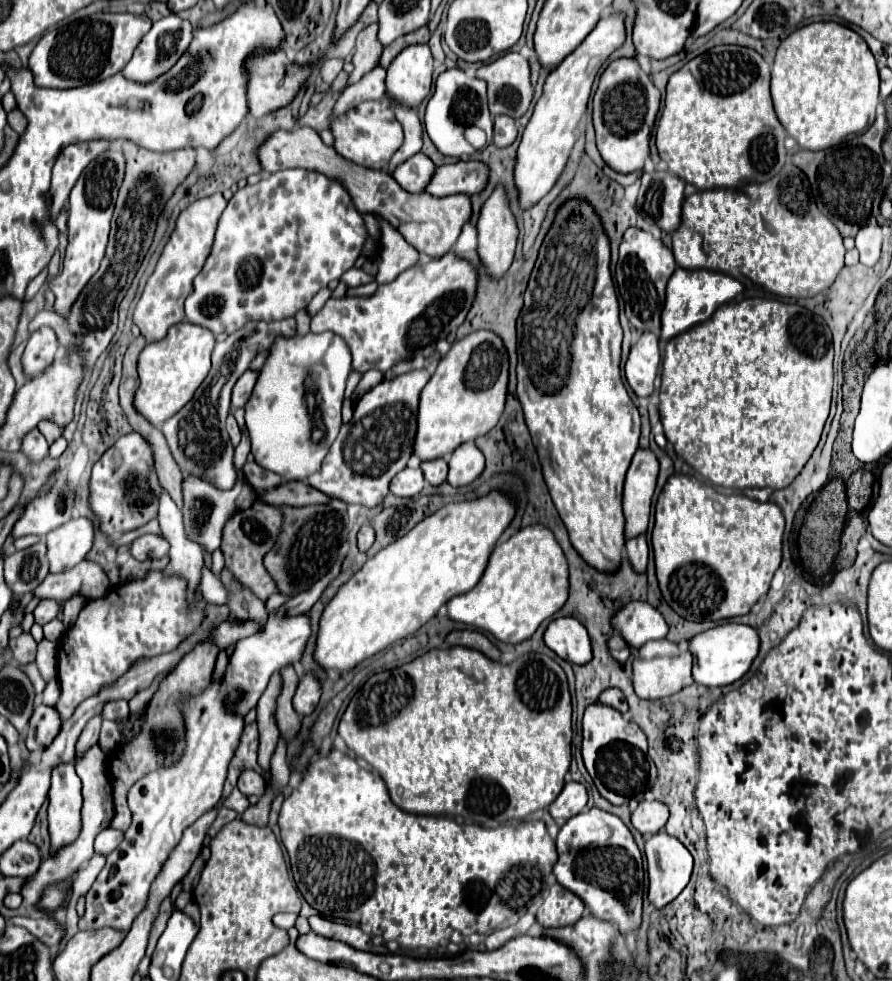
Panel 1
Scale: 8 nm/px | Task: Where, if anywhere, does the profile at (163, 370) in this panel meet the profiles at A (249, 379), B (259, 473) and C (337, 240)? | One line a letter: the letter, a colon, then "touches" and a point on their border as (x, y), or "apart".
A: apart
B: apart
C: touches (202, 326)

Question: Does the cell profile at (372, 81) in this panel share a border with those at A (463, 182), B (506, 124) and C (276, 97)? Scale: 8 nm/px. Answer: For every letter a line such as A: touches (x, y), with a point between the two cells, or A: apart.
A: apart
B: apart
C: apart

